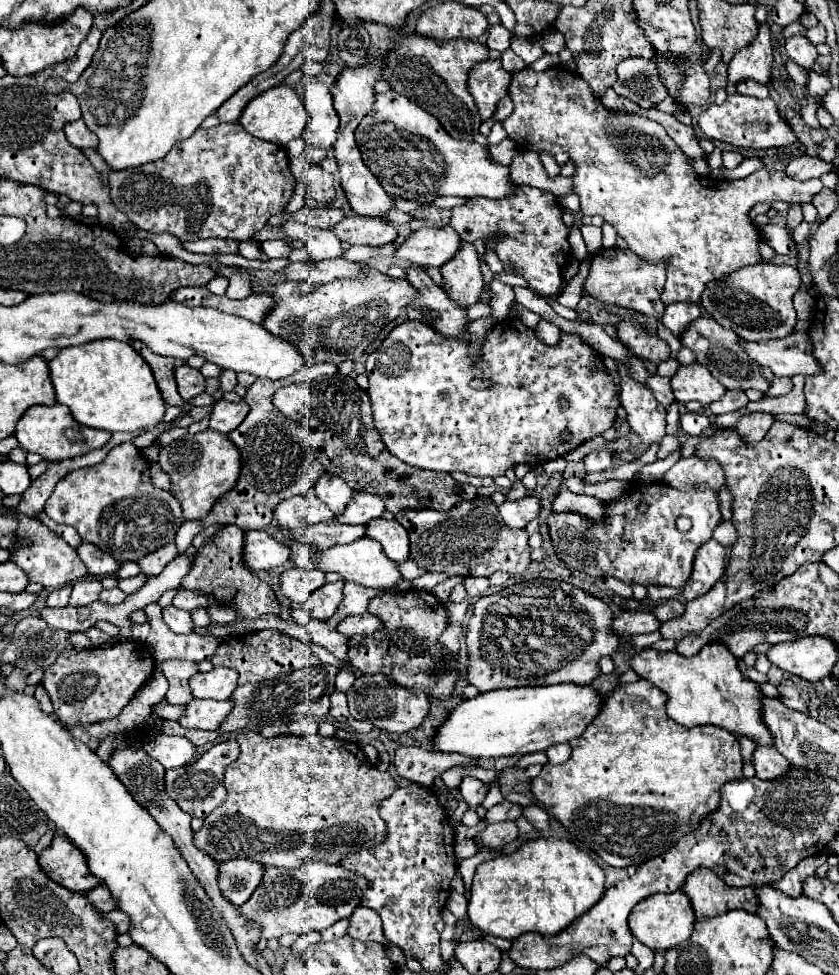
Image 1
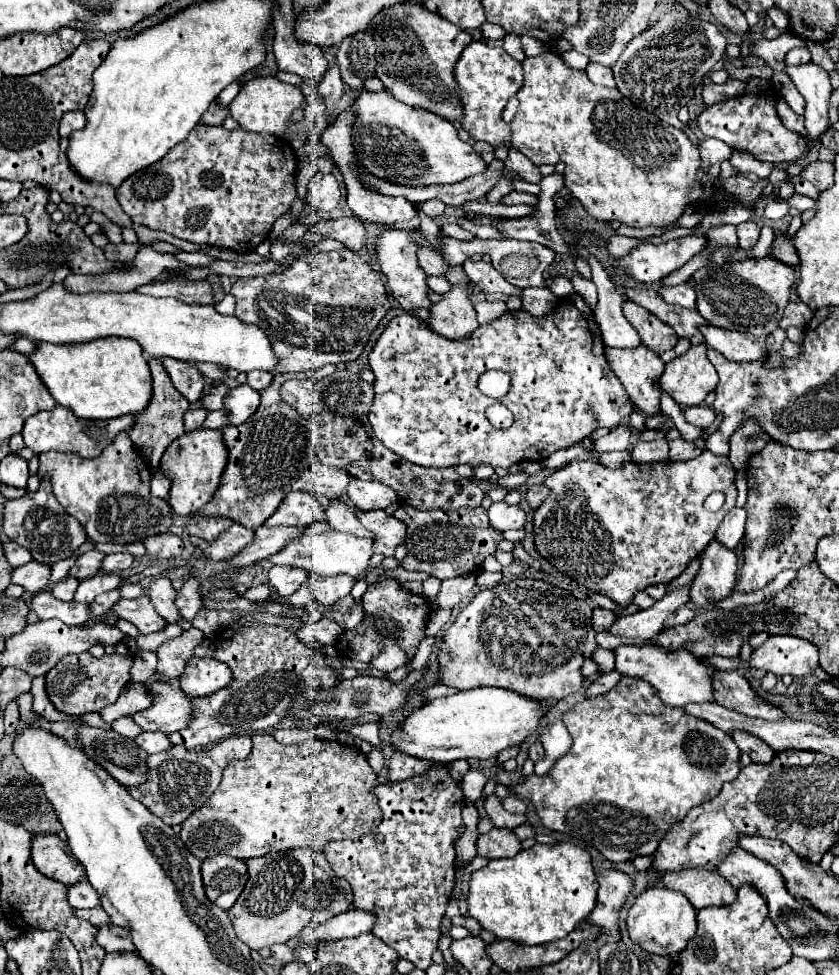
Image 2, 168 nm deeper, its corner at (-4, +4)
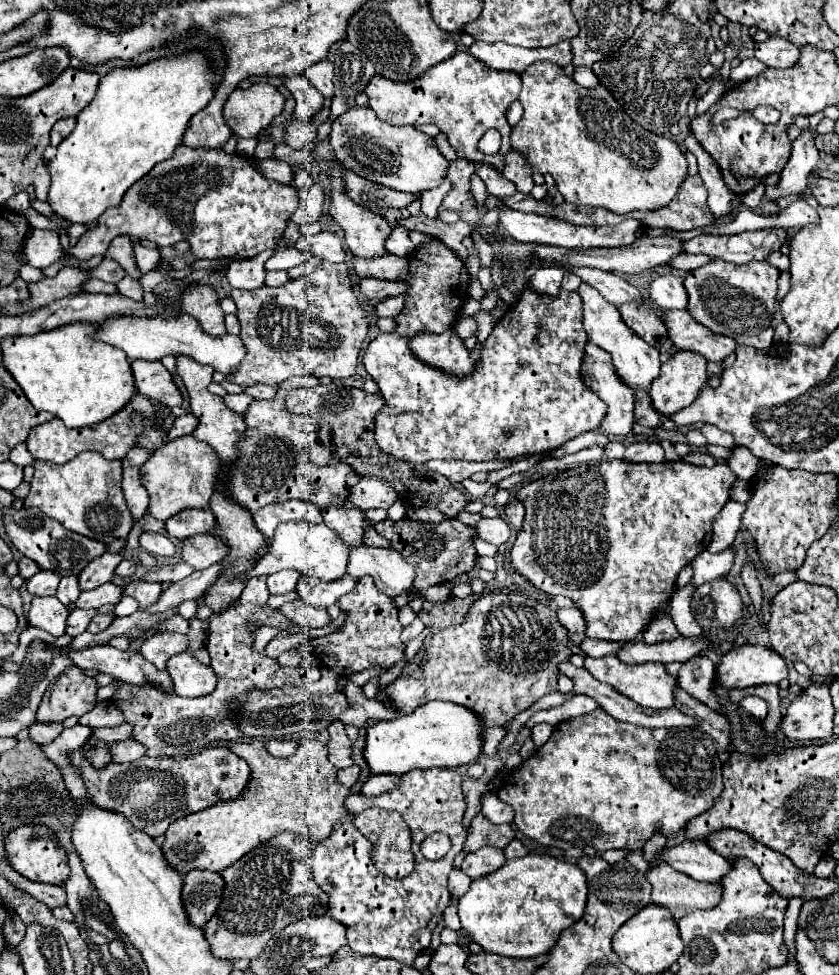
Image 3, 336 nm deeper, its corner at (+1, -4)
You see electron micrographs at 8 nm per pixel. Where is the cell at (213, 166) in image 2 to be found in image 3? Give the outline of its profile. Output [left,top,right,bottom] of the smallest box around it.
[70,145,298,261]

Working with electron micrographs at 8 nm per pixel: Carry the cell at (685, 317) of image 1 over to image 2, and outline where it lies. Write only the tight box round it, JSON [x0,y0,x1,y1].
[661,285,695,309]

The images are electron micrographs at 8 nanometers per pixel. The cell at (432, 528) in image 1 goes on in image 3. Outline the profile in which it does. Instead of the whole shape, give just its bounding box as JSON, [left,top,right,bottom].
[374,519,476,589]

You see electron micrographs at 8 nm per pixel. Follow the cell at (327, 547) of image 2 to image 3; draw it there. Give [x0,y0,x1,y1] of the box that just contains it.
[250,521,350,581]

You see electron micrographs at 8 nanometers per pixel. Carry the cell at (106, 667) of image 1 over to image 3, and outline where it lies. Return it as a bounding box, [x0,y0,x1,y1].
[36,667,98,721]

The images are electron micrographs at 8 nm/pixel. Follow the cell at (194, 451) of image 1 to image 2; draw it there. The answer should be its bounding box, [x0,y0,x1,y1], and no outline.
[161,429,227,515]

